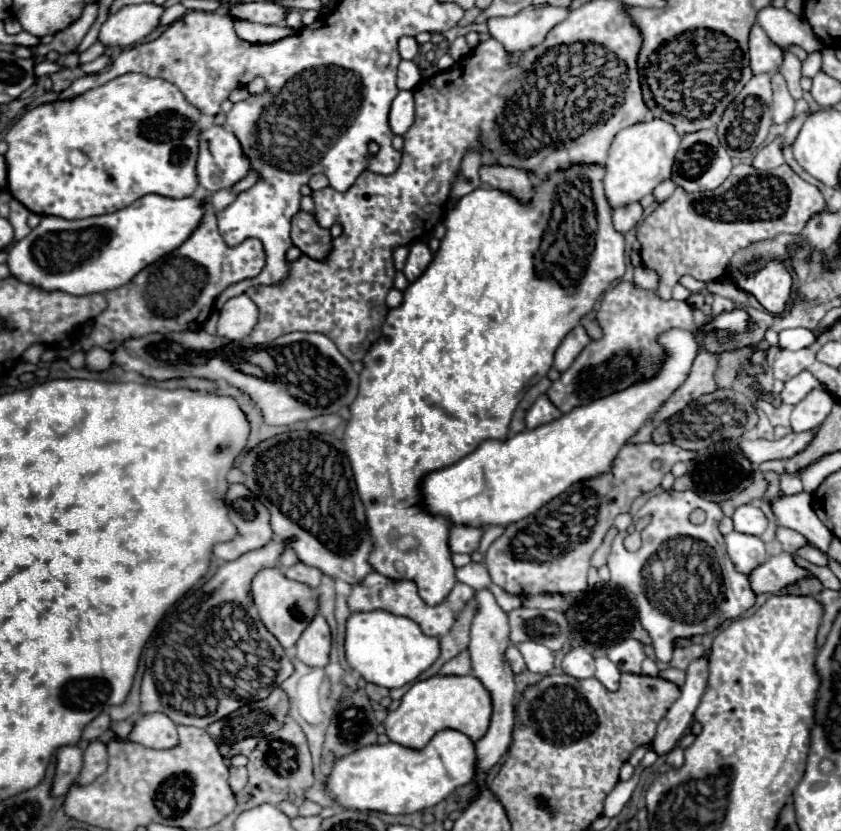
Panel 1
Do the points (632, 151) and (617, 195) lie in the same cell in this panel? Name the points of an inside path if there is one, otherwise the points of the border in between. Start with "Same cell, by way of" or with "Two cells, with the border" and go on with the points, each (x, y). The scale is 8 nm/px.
Same cell, by way of (622, 193)

